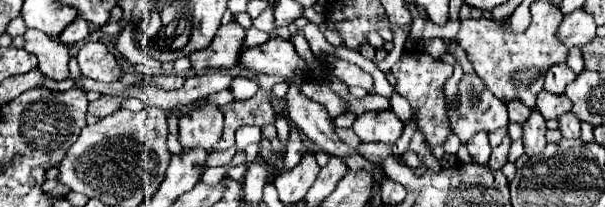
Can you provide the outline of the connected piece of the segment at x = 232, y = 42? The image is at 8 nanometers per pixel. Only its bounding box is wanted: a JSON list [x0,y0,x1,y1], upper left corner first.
[189,21,245,71]

